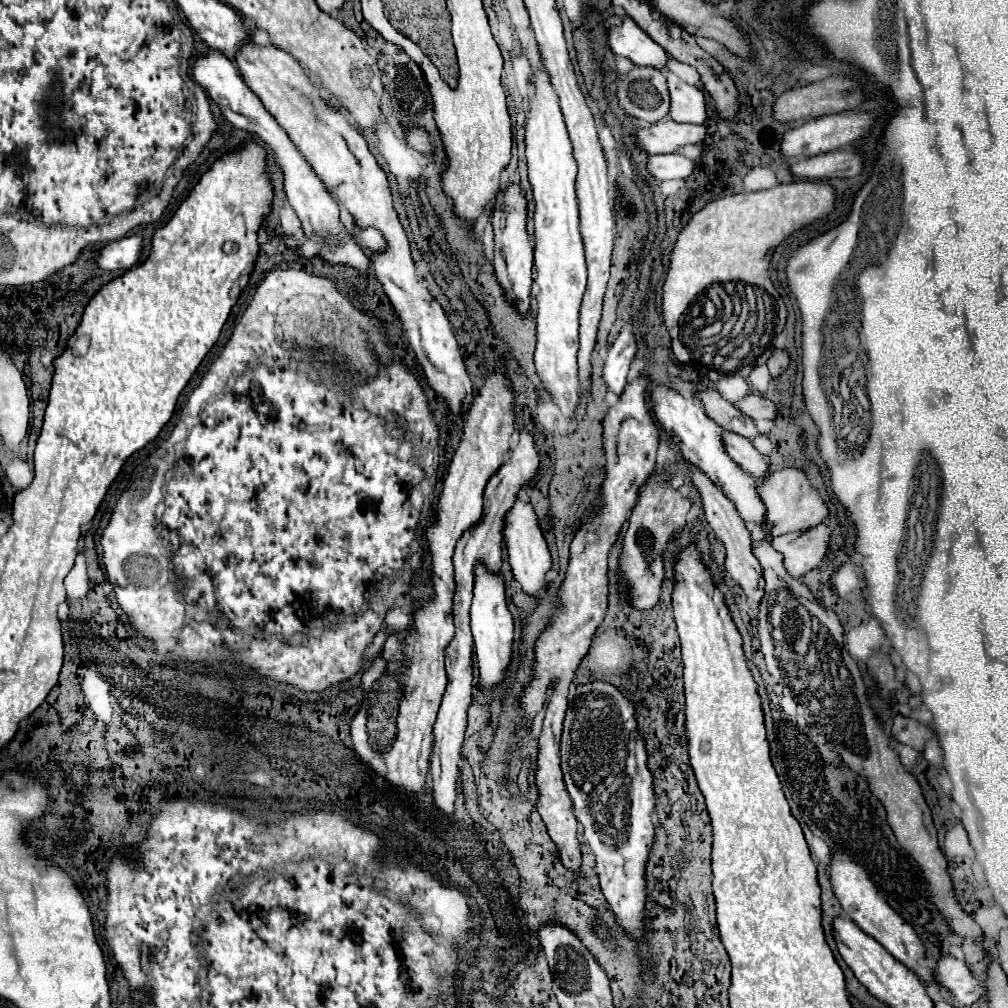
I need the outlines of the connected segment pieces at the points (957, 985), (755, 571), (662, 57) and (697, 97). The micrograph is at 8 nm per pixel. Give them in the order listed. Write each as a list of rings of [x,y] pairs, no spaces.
[[[942,956],[936,968],[938,982],[948,988],[954,998],[962,1004],[974,1004],[982,998],[982,980],[972,974],[964,960],[956,960],[952,956]]]
[[[690,466],[690,468],[692,468],[692,482],[702,496],[706,520],[710,522],[718,540],[724,542],[724,546],[726,546],[726,572],[744,588],[744,592],[752,604],[760,604],[760,600],[764,596],[764,578],[762,578],[760,562],[752,554],[752,540],[750,540],[750,532],[744,526],[744,520],[740,520],[740,514],[736,512],[734,504],[724,496],[724,492],[716,484],[712,484],[712,480],[704,472],[700,472],[696,466]]]
[[[624,16],[622,26],[608,28],[608,44],[614,54],[630,58],[638,66],[652,66],[658,70],[666,70],[670,56],[664,48],[660,48],[648,34],[634,24],[630,16]]]
[[[668,72],[668,88],[670,88],[670,118],[676,122],[688,124],[704,124],[706,122],[706,100],[702,90],[686,84],[674,72]]]

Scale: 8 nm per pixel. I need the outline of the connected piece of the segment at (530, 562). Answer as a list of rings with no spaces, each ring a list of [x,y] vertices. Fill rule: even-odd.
[[[516,500],[514,508],[508,512],[506,524],[504,524],[504,542],[508,546],[508,556],[510,556],[514,578],[522,584],[526,594],[536,598],[542,590],[548,588],[546,574],[552,570],[552,558],[550,558],[546,540],[542,536],[542,530],[538,526],[536,514],[534,514],[534,510],[532,510],[532,506],[528,502],[522,504],[522,502]]]

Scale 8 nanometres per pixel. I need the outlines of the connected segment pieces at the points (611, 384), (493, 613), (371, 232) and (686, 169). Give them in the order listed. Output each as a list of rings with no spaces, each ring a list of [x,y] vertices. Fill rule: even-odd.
[[[634,320],[626,322],[614,340],[614,344],[608,350],[608,358],[604,364],[604,380],[610,390],[616,394],[622,394],[626,386],[626,376],[630,370],[630,364],[638,352],[638,340],[634,336]]]
[[[476,566],[476,586],[474,600],[470,608],[472,618],[472,636],[474,636],[474,654],[478,664],[478,684],[484,690],[492,690],[502,684],[506,678],[510,660],[512,660],[512,640],[514,640],[514,622],[512,614],[506,608],[504,580],[500,574],[488,574],[484,566]]]
[[[350,224],[346,230],[348,230],[348,234],[352,236],[352,240],[366,252],[366,256],[384,252],[386,240],[384,240],[384,236],[382,236],[380,230],[372,228],[372,226],[370,226],[370,228],[360,228],[360,226],[356,226],[356,224]]]
[[[660,154],[648,158],[648,170],[656,180],[688,178],[696,168],[696,162],[682,154]]]

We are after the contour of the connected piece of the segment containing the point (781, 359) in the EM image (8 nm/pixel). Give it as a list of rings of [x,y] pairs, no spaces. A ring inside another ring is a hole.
[[[776,350],[776,352],[770,356],[770,360],[768,360],[770,374],[772,374],[774,378],[780,376],[780,374],[788,368],[788,364],[790,364],[790,354],[788,354],[786,350]]]

